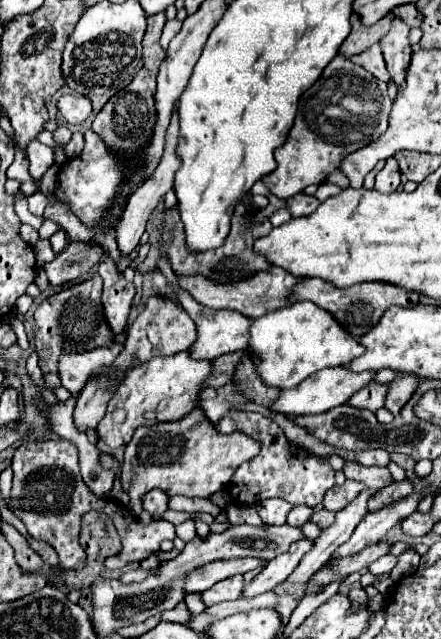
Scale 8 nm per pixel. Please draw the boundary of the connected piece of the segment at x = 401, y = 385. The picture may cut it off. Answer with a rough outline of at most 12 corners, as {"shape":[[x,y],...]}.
{"shape":[[416,377],[390,383],[384,409],[394,417],[416,389]]}

